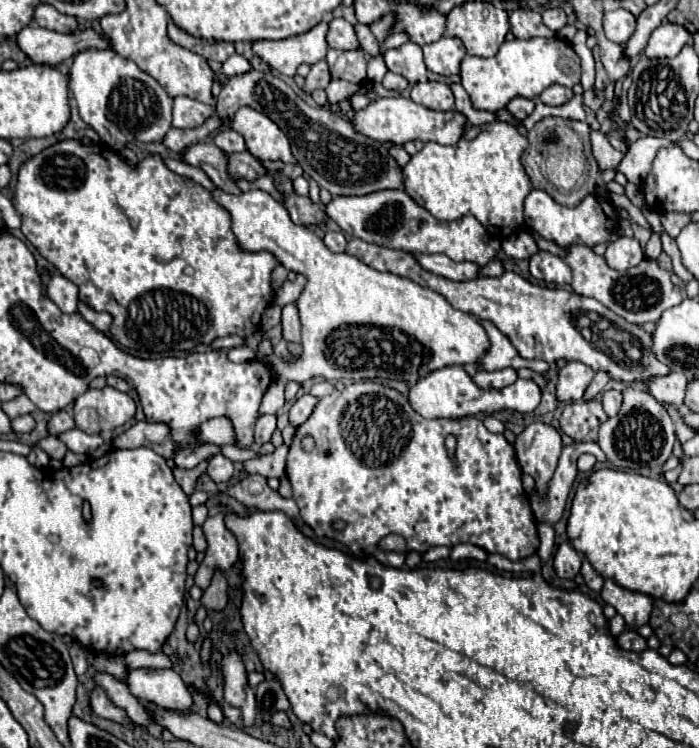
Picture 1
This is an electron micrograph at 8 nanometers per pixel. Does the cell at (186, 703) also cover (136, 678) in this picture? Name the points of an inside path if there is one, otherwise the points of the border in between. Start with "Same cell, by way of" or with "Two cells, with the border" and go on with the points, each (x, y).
Same cell, by way of (164, 681)

